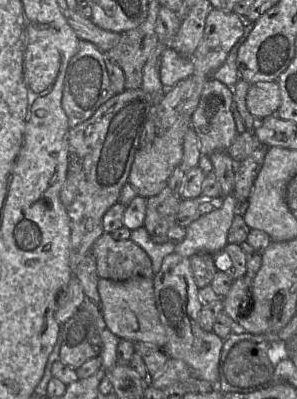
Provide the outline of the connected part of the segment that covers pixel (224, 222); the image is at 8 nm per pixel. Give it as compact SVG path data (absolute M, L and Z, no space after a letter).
M234 194L222 197L220 208L201 215L186 228L186 237L175 246L175 252L190 258L197 253L215 254L223 249L228 244L227 235L238 204Z

